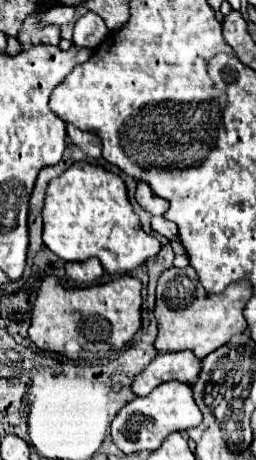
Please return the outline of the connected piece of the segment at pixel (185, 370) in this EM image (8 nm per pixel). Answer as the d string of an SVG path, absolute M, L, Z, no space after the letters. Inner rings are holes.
M160 353L146 369L136 373L132 379L132 393L146 397L164 381L180 381L190 385L190 381L196 381L196 373L200 373L200 359L192 357L192 353Z

